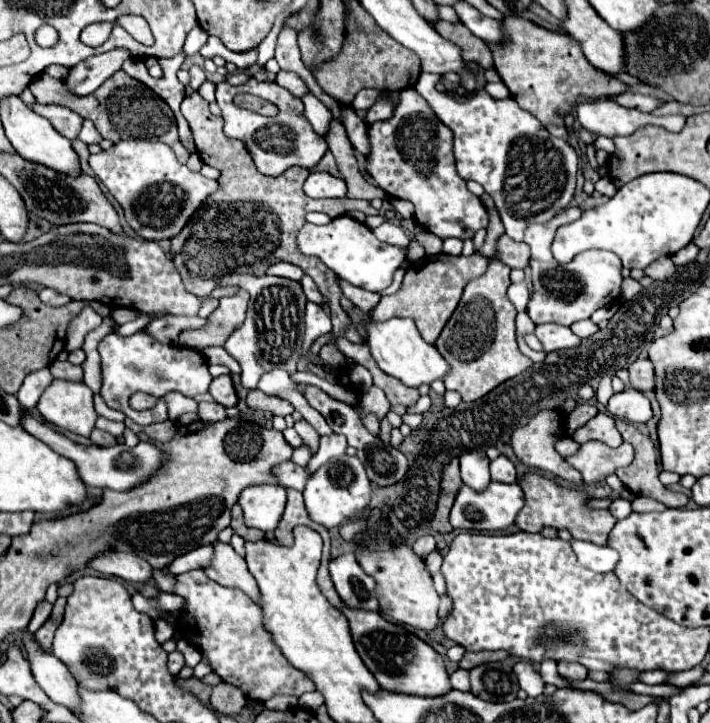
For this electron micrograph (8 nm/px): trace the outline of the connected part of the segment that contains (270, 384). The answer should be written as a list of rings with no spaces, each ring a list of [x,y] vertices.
[[[273,369],[273,371],[265,373],[265,375],[261,377],[261,381],[259,381],[259,389],[261,389],[263,393],[267,393],[267,395],[277,395],[277,397],[281,397],[281,399],[291,401],[293,407],[303,415],[305,421],[309,421],[309,423],[315,427],[315,431],[317,431],[319,435],[331,435],[333,429],[325,423],[323,415],[321,415],[319,411],[315,411],[315,409],[307,403],[307,399],[305,399],[295,387],[297,387],[297,385],[293,383],[293,379],[291,379],[285,371],[281,371],[281,369]]]

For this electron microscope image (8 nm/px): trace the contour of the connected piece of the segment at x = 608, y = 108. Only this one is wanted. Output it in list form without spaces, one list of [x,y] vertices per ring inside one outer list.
[[[609,99],[583,101],[575,109],[577,121],[595,137],[627,137],[641,125],[658,125],[672,132],[680,132],[686,122],[681,115],[656,117],[651,113],[641,113],[637,109],[621,107]]]

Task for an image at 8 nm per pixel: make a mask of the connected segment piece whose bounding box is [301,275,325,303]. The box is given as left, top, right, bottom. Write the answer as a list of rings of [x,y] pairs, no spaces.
[[[303,275],[301,285],[303,285],[303,291],[305,291],[305,295],[307,295],[307,299],[309,299],[309,301],[315,301],[315,303],[325,303],[325,299],[323,299],[321,291],[317,291],[317,287],[315,287],[313,279],[309,279],[307,275]]]

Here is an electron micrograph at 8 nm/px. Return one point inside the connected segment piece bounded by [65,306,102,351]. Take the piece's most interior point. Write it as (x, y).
(88, 320)

